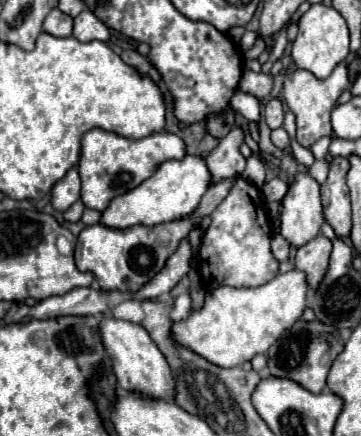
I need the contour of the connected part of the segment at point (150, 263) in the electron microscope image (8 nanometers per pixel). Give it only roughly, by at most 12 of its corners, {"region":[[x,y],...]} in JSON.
{"region":[[236,179],[212,183],[186,219],[84,227],[76,267],[104,291],[136,291]]}

